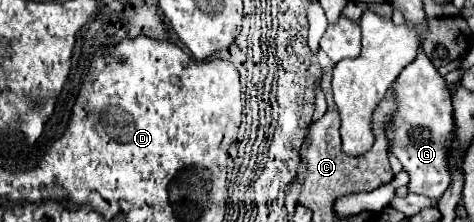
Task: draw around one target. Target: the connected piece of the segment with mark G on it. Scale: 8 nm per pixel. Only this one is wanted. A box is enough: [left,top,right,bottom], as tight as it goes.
[387,50,455,198]

